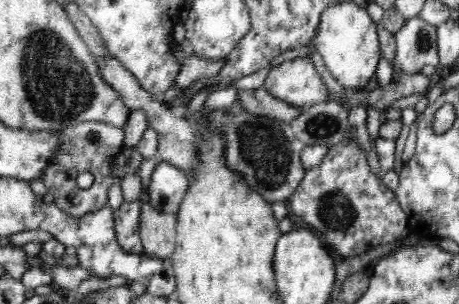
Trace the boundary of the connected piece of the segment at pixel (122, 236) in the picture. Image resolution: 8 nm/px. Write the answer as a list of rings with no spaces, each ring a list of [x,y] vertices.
[[[142,201],[125,202],[120,210],[114,214],[115,242],[127,254],[140,255],[145,248],[141,243],[140,223],[142,214]]]

